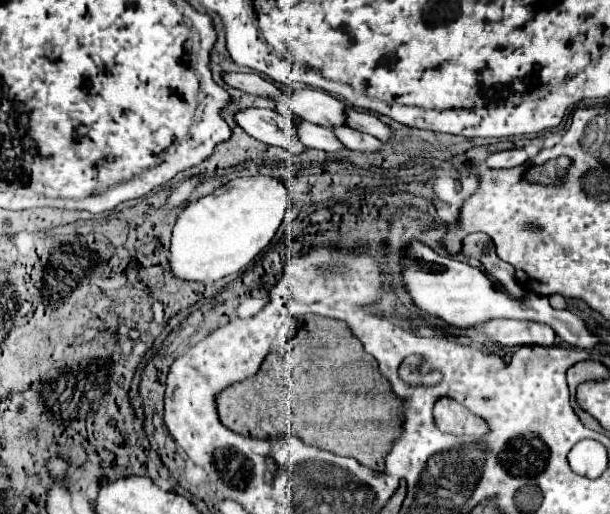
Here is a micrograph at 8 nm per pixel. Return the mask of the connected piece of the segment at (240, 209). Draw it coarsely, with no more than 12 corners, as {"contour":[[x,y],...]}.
{"contour":[[238,177],[190,203],[170,265],[218,281],[270,245],[282,179]]}

